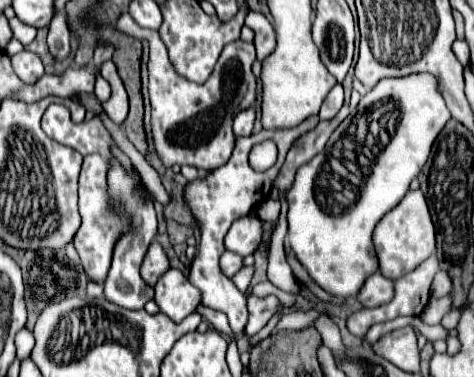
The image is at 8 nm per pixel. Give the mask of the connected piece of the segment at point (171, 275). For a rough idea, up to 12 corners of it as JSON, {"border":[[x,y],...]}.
{"border":[[170,269],[154,285],[160,311],[180,323],[202,293]]}

